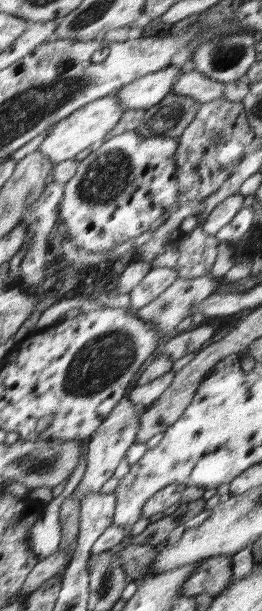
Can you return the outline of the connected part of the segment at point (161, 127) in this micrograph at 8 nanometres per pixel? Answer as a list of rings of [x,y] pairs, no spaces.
[[[168,94],[160,103],[146,109],[135,132],[142,138],[165,136],[177,139],[194,119],[201,105],[189,95]]]

